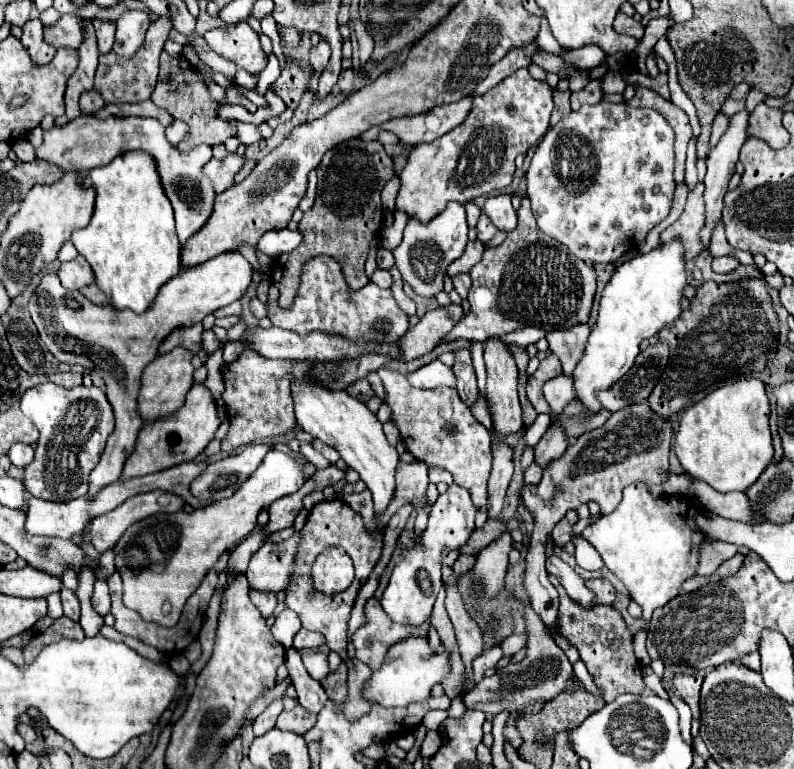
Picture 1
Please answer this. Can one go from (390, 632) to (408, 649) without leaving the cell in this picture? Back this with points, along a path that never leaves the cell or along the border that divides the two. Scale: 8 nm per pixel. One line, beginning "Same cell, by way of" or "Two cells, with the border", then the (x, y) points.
Two cells, with the border (373, 671), (380, 670), (384, 659), (387, 657), (388, 649), (393, 644), (398, 644), (400, 641), (407, 640), (407, 638), (421, 637), (428, 639)

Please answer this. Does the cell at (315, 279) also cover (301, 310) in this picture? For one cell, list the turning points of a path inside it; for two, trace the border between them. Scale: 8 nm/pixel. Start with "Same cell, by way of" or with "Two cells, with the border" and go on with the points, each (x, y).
Same cell, by way of (311, 295)

